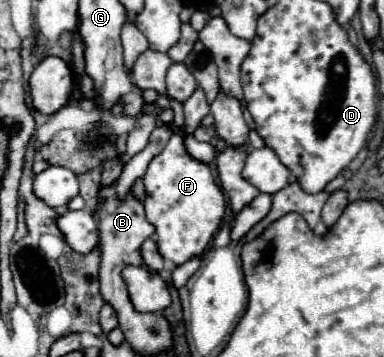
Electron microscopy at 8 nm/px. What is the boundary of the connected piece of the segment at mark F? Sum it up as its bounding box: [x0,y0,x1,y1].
[142,124,224,266]

